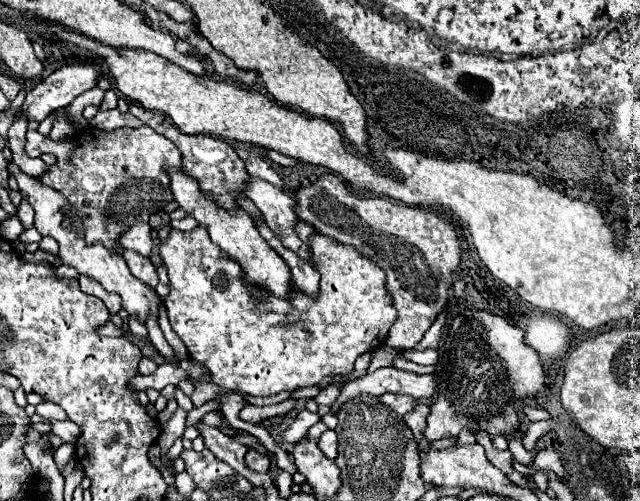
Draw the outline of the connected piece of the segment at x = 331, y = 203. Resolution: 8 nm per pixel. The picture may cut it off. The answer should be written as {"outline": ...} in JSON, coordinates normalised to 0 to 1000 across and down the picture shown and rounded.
{"outline":[[[508,343],[492,367],[470,375],[461,399],[464,431],[495,463],[552,491],[598,535],[605,551],[605,587],[620,615],[620,639],[602,687],[617,699],[648,695],[680,631],[695,615],[708,567],[705,547],[717,535],[720,499],[708,447],[670,415],[627,411],[595,391],[558,391],[545,367],[520,343]]]}

